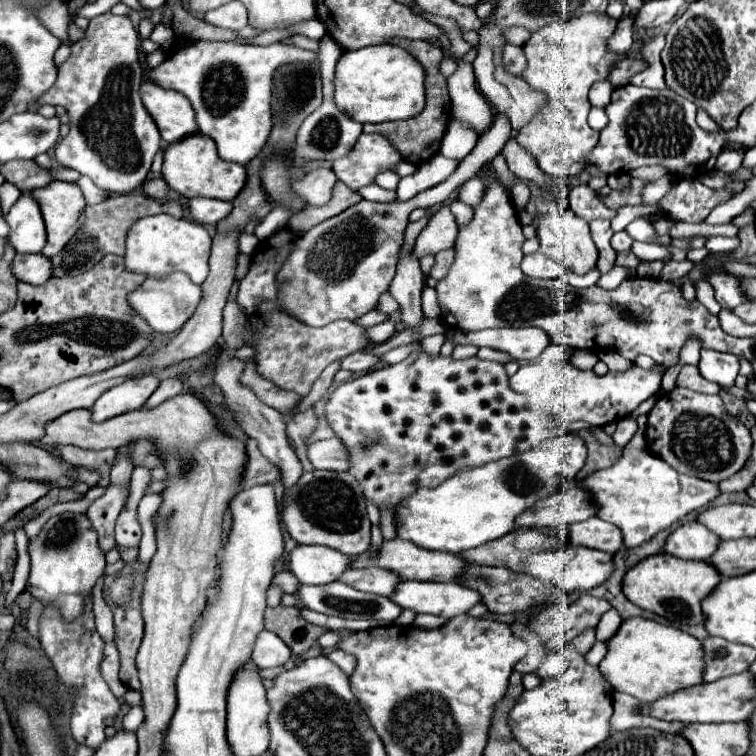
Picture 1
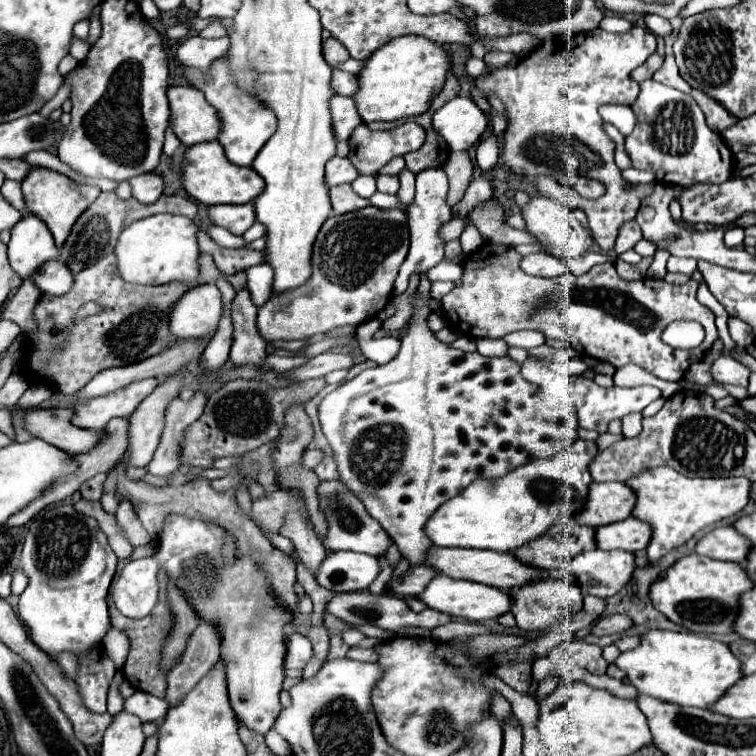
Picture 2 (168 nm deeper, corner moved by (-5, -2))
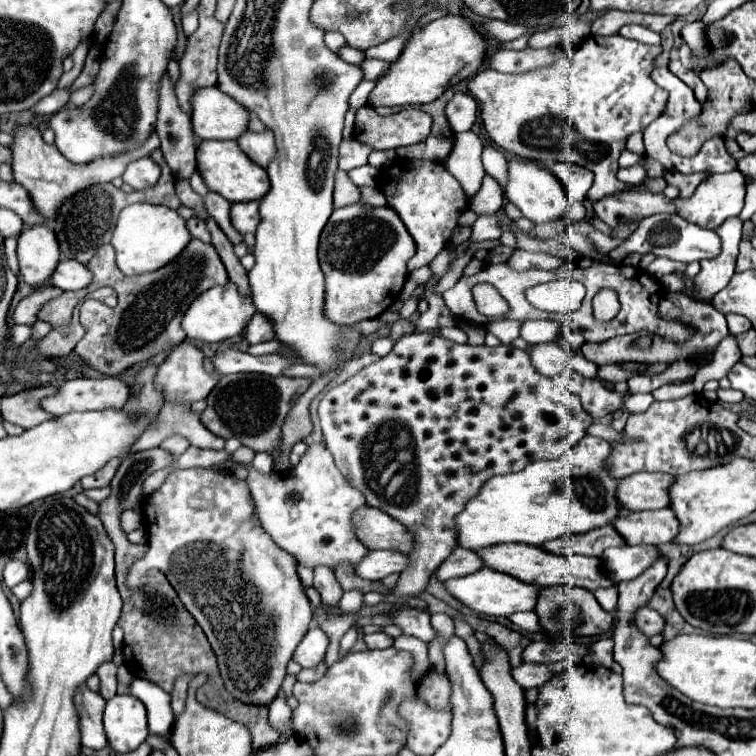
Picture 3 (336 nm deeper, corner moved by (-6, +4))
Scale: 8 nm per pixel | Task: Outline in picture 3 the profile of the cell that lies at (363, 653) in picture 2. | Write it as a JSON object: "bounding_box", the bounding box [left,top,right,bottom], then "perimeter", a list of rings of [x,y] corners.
{"bounding_box":[363,633,393,649],"perimeter":[[[371,633],[371,635],[365,635],[363,639],[369,649],[387,649],[393,645],[393,639],[387,637],[385,633]]]}

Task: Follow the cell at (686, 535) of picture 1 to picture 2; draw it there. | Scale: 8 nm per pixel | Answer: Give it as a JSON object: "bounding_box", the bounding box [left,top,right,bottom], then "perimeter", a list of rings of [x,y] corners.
{"bounding_box":[696,525,752,563],"perimeter":[[[730,525],[716,527],[696,545],[696,553],[700,555],[720,561],[736,561],[736,563],[744,563],[750,551],[752,551],[750,539],[746,539]]]}

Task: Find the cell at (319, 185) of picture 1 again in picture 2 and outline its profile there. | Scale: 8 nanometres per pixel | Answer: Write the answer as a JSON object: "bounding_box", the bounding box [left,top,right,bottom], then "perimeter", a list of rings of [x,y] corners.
{"bounding_box":[326,157,358,187],"perimeter":[[[332,157],[330,163],[326,165],[328,187],[342,185],[342,183],[352,183],[356,177],[358,177],[358,169],[352,165],[352,161],[348,157]]]}

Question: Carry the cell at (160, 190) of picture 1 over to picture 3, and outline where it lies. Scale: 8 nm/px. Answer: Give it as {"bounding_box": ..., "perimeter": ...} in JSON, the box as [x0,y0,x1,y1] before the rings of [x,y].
{"bounding_box":[123,157,161,191],"perimeter":[[[141,157],[139,161],[133,161],[131,165],[127,165],[125,173],[123,173],[123,181],[127,185],[131,185],[135,191],[153,187],[161,177],[161,169],[157,163],[151,161],[151,157]]]}

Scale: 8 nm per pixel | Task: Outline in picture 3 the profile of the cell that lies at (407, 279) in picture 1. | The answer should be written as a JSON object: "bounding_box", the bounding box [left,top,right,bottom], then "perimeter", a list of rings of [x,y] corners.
{"bounding_box":[319,333,593,597],"perimeter":[[[409,333],[403,335],[393,351],[363,367],[359,373],[355,373],[353,377],[349,377],[345,383],[329,389],[321,403],[319,403],[319,419],[321,419],[321,429],[323,429],[323,437],[327,443],[327,449],[331,451],[339,471],[343,473],[343,477],[365,495],[367,505],[381,509],[383,513],[391,515],[393,519],[397,519],[407,531],[411,531],[413,535],[413,549],[407,553],[409,557],[409,565],[407,569],[403,569],[403,573],[399,575],[399,581],[393,589],[395,597],[413,597],[417,593],[421,593],[431,577],[431,573],[439,567],[439,563],[447,557],[447,553],[453,551],[455,543],[455,525],[453,525],[453,517],[463,509],[463,505],[479,491],[479,487],[495,475],[505,475],[505,473],[513,473],[513,471],[521,471],[523,467],[527,467],[533,461],[539,459],[557,459],[561,457],[567,449],[569,449],[569,433],[571,433],[571,447],[579,443],[579,439],[585,435],[587,427],[593,423],[593,419],[589,417],[589,413],[581,407],[579,397],[575,397],[575,393],[569,389],[569,379],[565,377],[565,373],[571,368],[571,360],[575,358],[585,359],[581,354],[575,356],[569,355],[569,365],[565,367],[563,373],[559,373],[557,377],[545,377],[539,375],[535,371],[535,367],[529,361],[527,351],[523,349],[515,349],[511,345],[499,345],[499,347],[487,347],[487,345],[459,345],[459,343],[451,343],[443,337],[439,337],[437,333]]]}

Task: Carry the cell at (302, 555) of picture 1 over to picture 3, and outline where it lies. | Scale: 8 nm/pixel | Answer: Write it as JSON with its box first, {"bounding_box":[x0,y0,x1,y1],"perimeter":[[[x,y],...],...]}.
{"bounding_box":[353,551,407,581],"perimeter":[[[369,551],[359,563],[353,565],[353,573],[361,579],[379,581],[389,573],[401,573],[407,567],[407,555],[391,551]]]}

